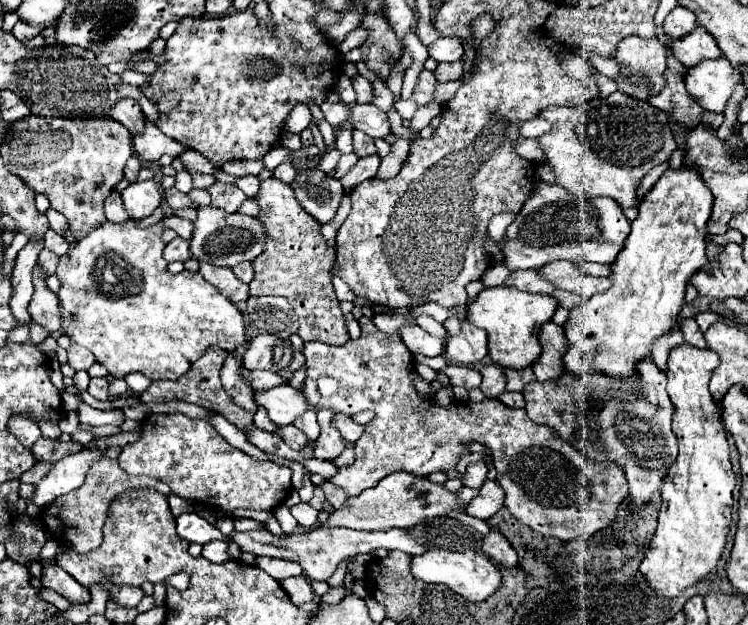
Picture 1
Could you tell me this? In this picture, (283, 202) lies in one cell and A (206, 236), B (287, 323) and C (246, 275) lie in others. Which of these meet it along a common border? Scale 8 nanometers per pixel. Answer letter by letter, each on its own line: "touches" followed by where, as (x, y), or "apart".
A: touches (266, 237)
B: touches (287, 301)
C: touches (252, 270)

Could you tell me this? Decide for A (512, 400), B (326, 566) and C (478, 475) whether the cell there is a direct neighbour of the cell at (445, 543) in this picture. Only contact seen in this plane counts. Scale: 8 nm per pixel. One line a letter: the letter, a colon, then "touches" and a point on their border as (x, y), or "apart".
A: apart
B: touches (418, 542)
C: apart

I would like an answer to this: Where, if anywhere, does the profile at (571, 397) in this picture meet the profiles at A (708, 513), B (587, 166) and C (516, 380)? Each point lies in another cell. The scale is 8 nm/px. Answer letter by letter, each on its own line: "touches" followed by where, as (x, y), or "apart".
A: touches (671, 428)
B: apart
C: touches (527, 383)

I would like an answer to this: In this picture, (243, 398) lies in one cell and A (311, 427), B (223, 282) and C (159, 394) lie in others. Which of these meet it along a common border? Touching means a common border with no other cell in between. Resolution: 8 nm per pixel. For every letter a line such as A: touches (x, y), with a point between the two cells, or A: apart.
A: apart
B: apart
C: touches (227, 392)

